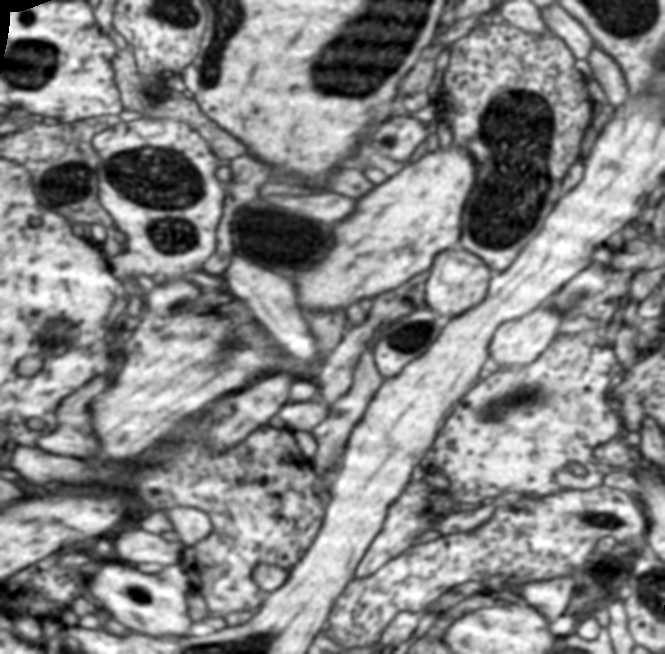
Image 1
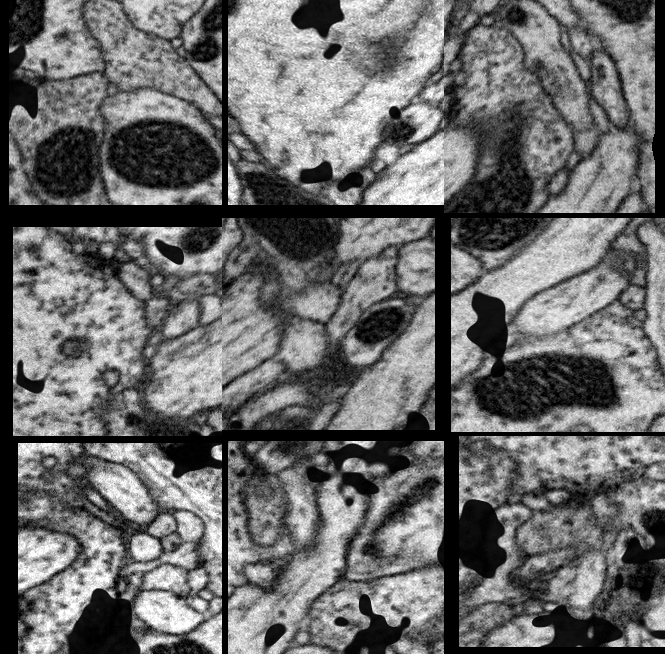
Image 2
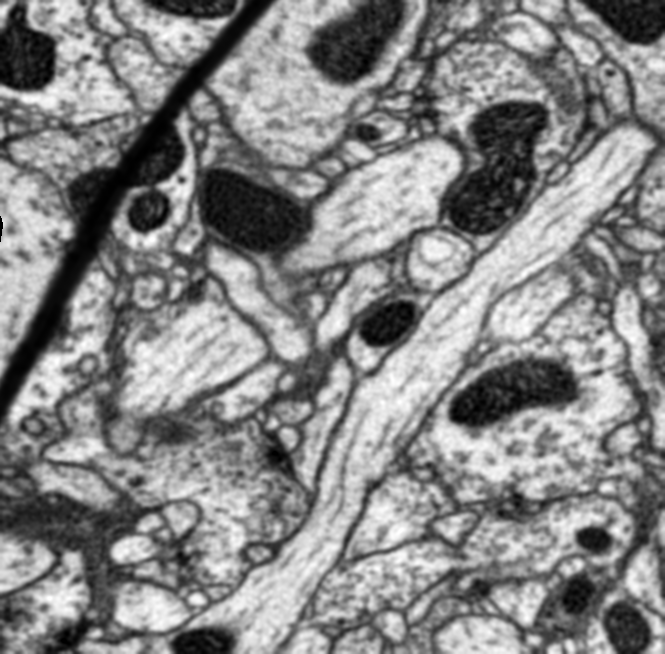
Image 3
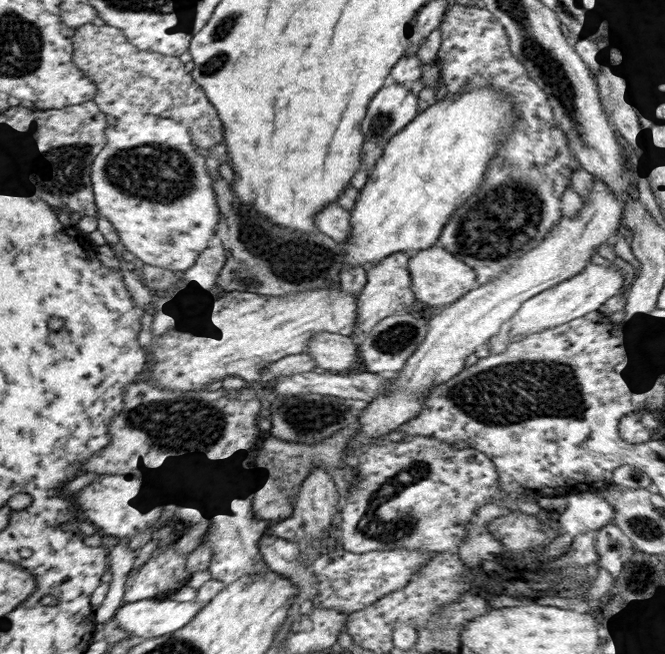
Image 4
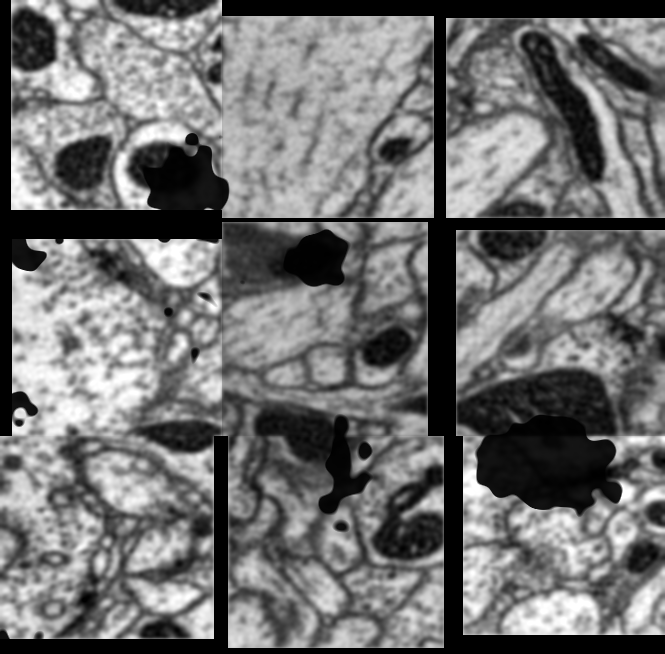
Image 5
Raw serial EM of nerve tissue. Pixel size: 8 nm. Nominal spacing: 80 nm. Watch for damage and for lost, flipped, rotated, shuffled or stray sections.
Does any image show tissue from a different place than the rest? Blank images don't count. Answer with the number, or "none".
none

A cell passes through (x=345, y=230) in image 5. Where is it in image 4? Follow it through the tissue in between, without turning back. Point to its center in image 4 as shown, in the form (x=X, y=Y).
(x=336, y=223)

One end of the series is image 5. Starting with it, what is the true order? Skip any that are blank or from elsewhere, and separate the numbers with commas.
5, 4, 2, 3, 1

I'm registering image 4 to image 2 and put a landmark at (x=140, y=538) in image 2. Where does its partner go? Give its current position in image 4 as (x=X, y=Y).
(x=120, y=548)

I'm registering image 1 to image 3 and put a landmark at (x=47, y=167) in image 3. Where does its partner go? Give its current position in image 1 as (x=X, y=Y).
(x=28, y=156)

